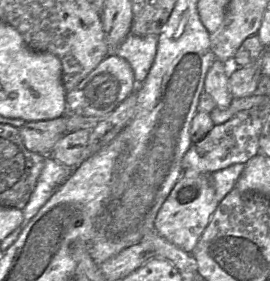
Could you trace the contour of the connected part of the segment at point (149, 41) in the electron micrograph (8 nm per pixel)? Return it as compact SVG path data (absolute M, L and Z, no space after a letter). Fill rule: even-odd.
M129 34L117 49L110 52L128 61L137 85L141 84L149 74L157 51L158 36L140 37Z

